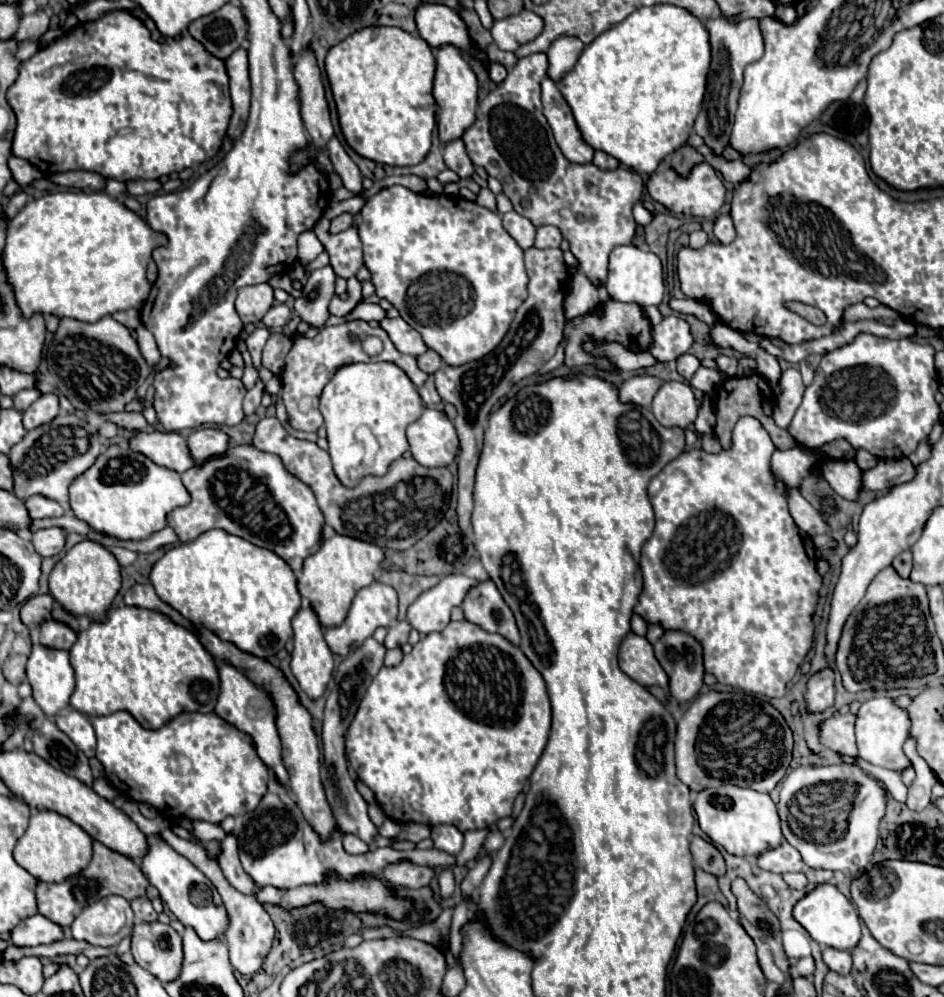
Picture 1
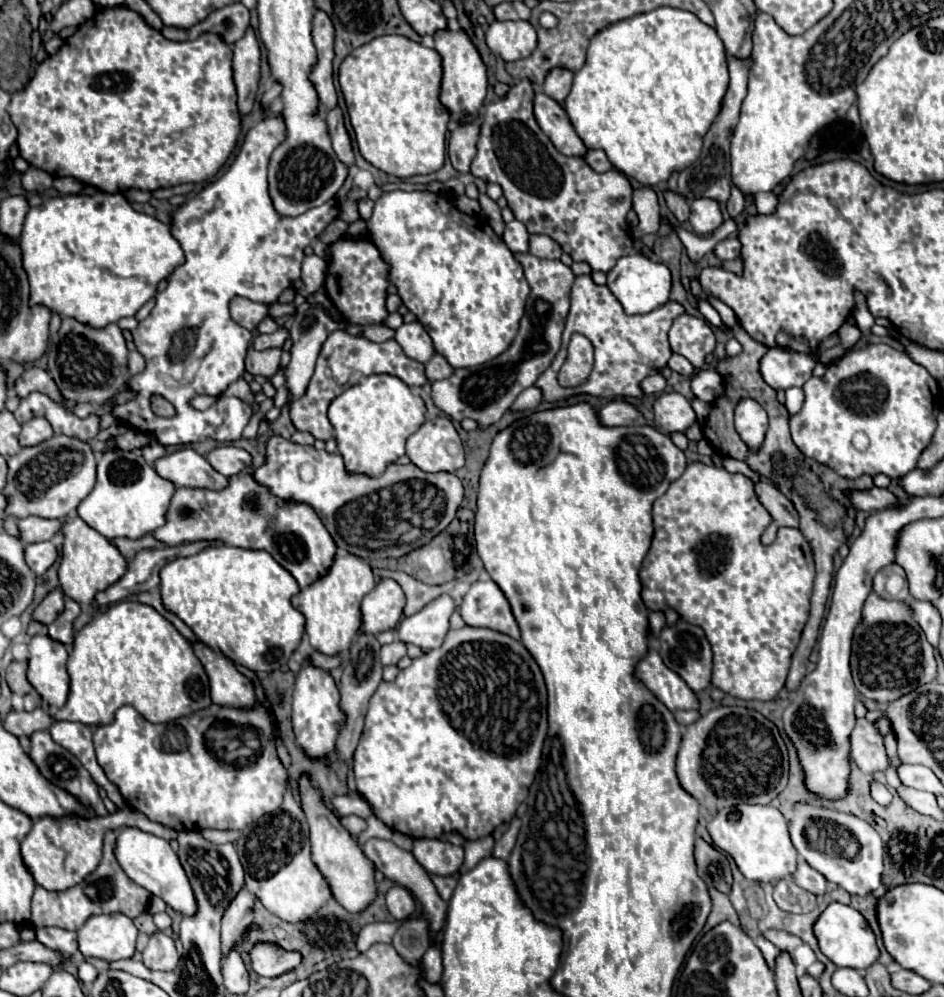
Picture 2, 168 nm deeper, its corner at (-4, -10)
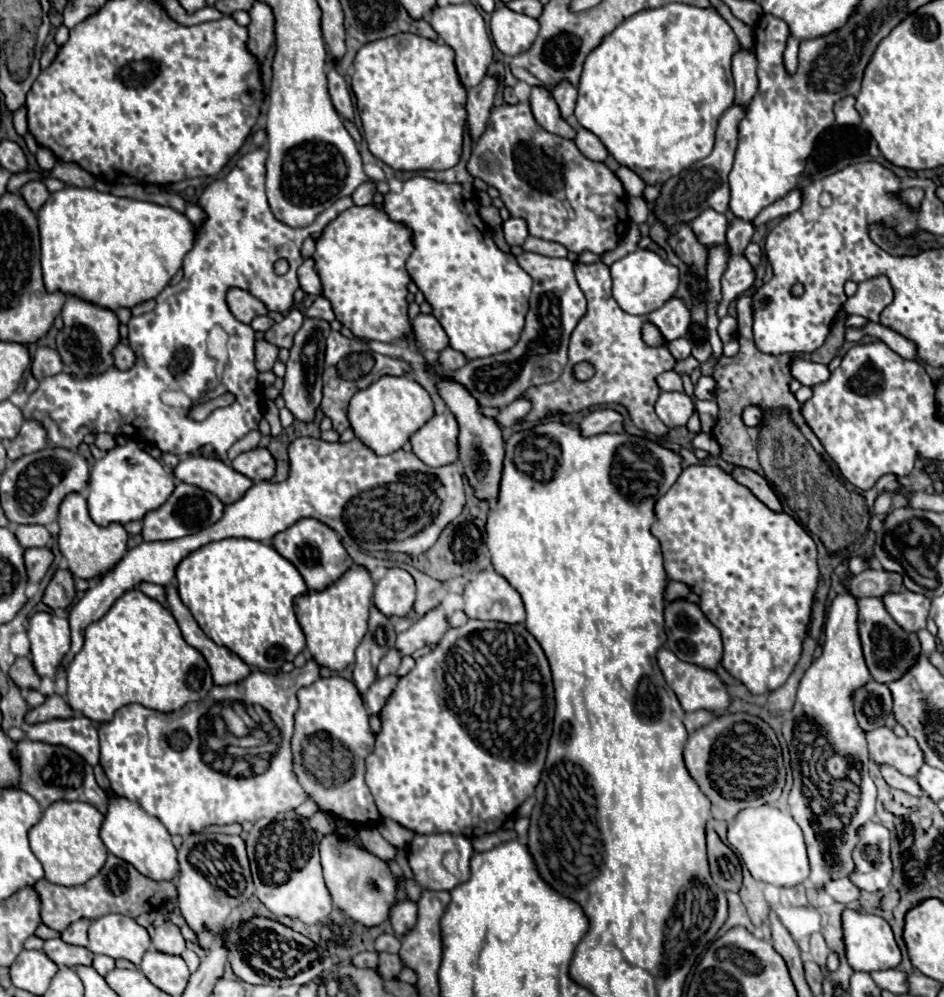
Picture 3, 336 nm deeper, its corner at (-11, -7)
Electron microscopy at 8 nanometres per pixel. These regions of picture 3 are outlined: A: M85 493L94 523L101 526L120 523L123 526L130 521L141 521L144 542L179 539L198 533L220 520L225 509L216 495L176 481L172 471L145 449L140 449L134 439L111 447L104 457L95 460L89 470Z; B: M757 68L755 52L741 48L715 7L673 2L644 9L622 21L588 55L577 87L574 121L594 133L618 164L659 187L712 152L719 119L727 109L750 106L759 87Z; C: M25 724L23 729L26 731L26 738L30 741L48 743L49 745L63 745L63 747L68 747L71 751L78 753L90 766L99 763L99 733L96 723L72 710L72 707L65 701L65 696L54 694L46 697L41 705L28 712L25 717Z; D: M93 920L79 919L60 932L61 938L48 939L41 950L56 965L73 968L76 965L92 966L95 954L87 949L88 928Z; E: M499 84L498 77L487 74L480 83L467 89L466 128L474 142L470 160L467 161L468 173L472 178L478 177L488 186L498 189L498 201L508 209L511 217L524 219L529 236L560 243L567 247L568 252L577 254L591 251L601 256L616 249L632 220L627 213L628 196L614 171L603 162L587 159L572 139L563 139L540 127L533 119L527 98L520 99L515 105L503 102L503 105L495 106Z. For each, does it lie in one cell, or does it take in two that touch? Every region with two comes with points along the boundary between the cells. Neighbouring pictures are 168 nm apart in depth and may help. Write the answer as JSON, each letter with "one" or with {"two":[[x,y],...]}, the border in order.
{"A":{"two":[[176,481],[173,490],[166,500],[150,510],[141,520]]},"B":{"two":[[741,49],[731,59],[731,75],[734,84],[733,105]]},"C":{"two":[[77,714],[67,718],[54,718],[26,725]]},"D":{"two":[[61,937],[65,942],[86,947]]},"E":{"two":[[494,105],[489,111],[484,130],[474,143]]}}

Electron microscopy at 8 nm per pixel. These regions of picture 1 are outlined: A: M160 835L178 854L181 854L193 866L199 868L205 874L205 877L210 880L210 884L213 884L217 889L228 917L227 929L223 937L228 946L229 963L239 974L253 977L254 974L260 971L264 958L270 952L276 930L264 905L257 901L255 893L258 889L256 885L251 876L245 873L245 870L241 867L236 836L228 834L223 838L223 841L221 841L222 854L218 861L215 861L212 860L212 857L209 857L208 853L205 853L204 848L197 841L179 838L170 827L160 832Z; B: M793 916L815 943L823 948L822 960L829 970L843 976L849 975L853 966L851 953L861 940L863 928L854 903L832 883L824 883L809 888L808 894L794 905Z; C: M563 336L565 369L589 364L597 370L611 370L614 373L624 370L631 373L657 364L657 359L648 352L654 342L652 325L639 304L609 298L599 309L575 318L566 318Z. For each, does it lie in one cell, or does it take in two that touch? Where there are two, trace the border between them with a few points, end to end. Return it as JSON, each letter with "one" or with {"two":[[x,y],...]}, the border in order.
{"A":{"two":[[218,861],[218,867],[222,871],[222,875],[232,887],[247,895],[254,894]]},"B":{"two":[[823,948],[825,946],[834,947],[846,950],[850,954]]},"C":{"two":[[647,351],[630,351],[618,342],[590,340],[584,347],[606,357],[618,370]]}}

